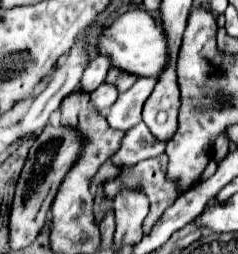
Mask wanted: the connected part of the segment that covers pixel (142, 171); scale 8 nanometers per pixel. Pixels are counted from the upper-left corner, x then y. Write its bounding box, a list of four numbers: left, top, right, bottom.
[104,154,178,232]

